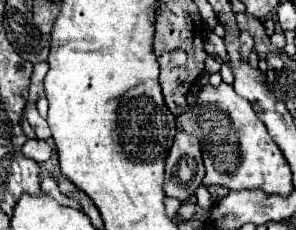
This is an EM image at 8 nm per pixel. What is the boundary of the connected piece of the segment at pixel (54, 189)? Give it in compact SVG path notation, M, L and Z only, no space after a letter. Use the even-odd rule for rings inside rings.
M44 178L44 180L42 180L42 190L44 190L46 194L50 194L50 196L52 196L56 202L60 202L62 206L70 206L70 208L78 208L78 210L80 210L80 204L78 204L78 202L70 200L68 196L64 196L64 194L58 190L56 178Z

